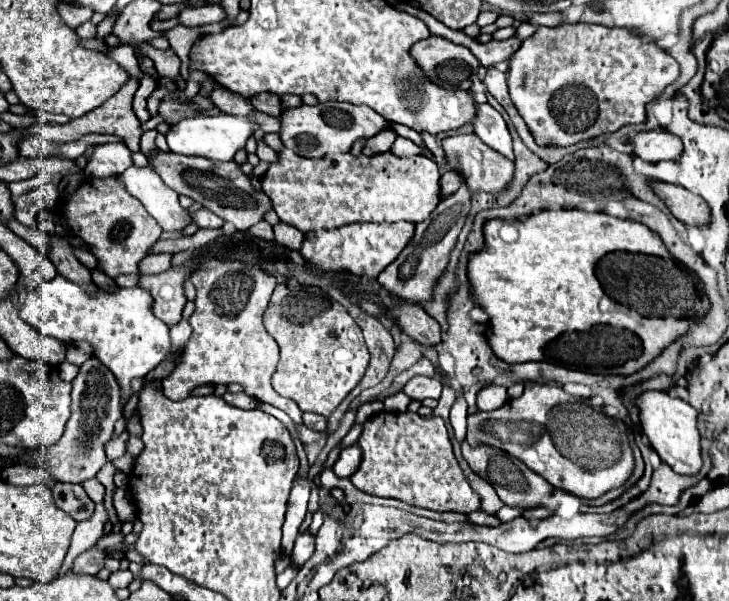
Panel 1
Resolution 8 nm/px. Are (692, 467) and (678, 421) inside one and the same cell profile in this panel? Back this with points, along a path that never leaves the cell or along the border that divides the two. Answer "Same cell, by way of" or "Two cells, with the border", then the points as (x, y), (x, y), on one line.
Same cell, by way of (691, 444)

